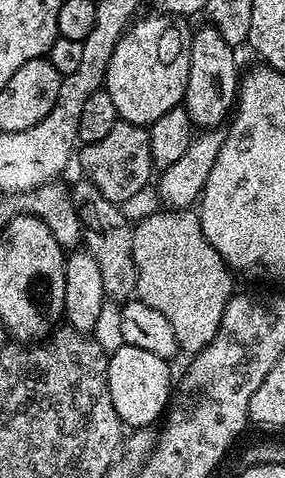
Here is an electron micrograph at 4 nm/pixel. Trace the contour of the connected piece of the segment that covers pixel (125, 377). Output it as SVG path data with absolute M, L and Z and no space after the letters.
M126 343L118 346L106 362L106 386L113 408L127 427L151 427L151 423L161 414L170 396L169 363L144 349Z

